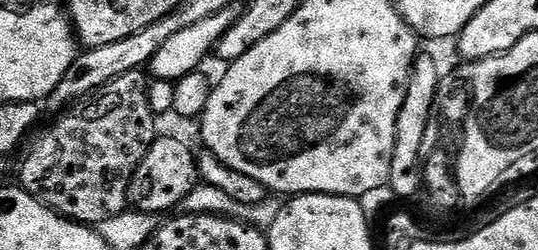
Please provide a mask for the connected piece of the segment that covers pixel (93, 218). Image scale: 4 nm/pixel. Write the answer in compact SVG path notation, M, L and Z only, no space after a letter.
M142 70L125 73L75 109L80 111L60 114L63 116L24 157L18 186L74 223L98 225L128 210L131 178L157 138L157 117L149 103L149 79L143 74Z

